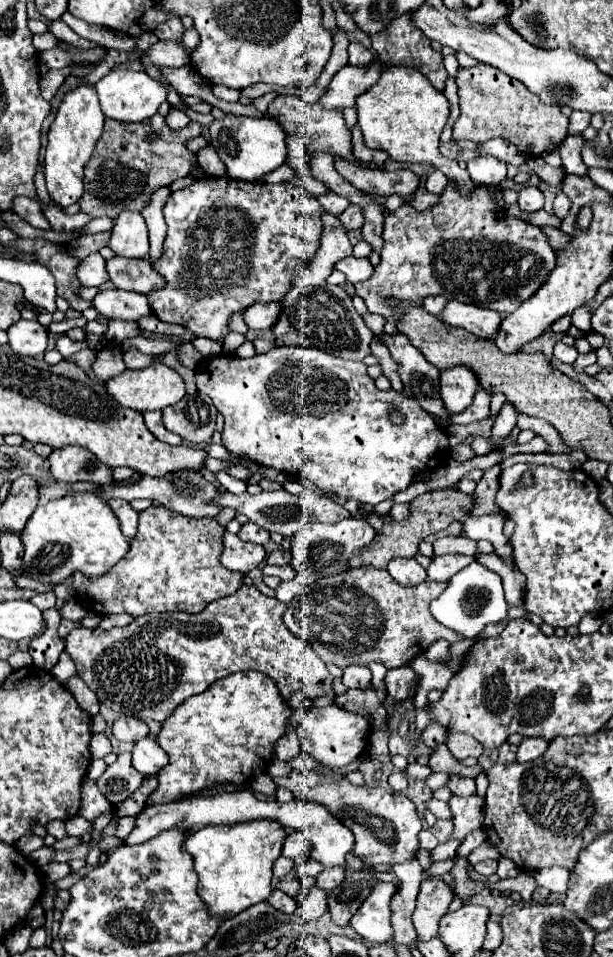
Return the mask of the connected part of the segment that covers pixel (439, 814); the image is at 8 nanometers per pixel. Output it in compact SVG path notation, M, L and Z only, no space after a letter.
M430 798L430 800L428 800L428 810L430 810L436 818L452 818L448 804L446 804L446 802L440 802L440 800L436 800L436 798Z

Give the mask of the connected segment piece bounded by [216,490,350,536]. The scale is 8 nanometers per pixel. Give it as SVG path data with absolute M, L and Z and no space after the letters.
M276 490L276 492L260 492L260 494L230 494L230 492L222 492L216 502L224 508L234 508L238 514L244 514L250 522L258 524L260 528L266 528L268 532L278 532L282 536L294 536L300 530L300 524L306 522L322 522L322 524L338 524L344 518L350 518L350 512L334 502L328 496L316 494L312 490L304 490L300 496L292 496L286 490Z

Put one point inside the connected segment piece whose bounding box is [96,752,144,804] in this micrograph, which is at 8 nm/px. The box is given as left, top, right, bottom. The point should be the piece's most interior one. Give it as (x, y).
(120, 779)

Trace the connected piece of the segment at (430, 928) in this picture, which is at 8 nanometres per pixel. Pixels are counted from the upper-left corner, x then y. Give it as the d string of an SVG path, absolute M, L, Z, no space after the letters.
M442 878L422 880L416 910L412 914L418 940L430 940L438 934L438 920L446 914L452 900L454 900L454 892L450 884L446 884Z

